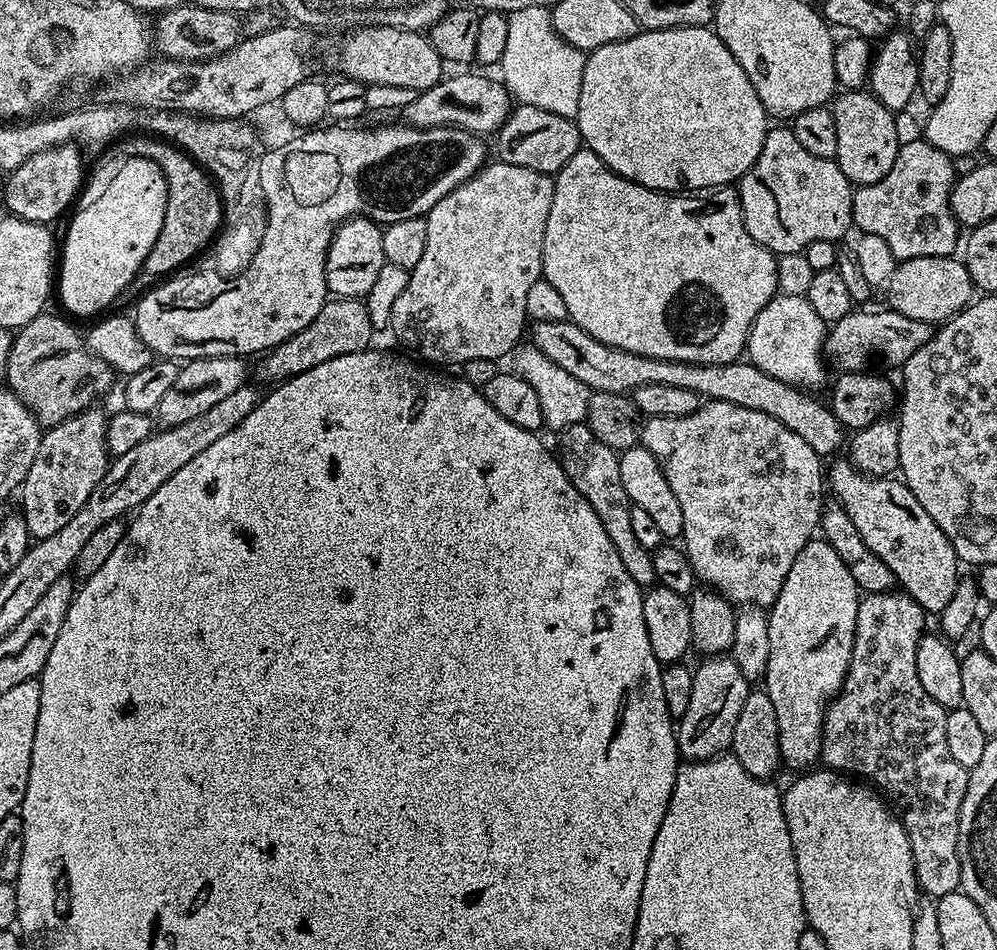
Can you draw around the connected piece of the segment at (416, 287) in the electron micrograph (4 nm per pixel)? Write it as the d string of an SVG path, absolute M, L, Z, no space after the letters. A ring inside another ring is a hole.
M499 162L485 163L480 171L474 173L466 182L462 182L462 186L450 190L450 194L446 194L446 198L442 198L428 211L426 250L422 253L418 266L414 266L409 271L409 282L406 283L406 288L394 304L390 332L393 332L410 351L417 352L421 356L421 358L419 357L421 361L429 360L429 362L424 362L432 366L444 366L440 364L462 366L470 358L490 358L499 361L500 356L506 355L507 352L515 353L517 351L516 343L523 336L525 339L526 325L529 323L526 314L526 298L530 286L534 286L534 282L542 279L542 238L546 234L546 218L550 218L550 202L554 202L554 179L549 173L526 170L526 166L510 166Z

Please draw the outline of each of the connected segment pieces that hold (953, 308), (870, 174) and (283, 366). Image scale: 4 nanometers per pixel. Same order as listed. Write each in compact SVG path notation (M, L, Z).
M955 255L923 256L901 260L890 275L886 285L888 291L887 307L911 320L926 322L936 326L939 320L948 320L956 316L974 300L974 285L963 259Z
M868 90L841 91L831 101L830 107L834 114L834 126L838 130L835 161L842 174L846 174L853 186L881 180L894 166L894 158L901 146L894 130L894 112Z
M329 298L324 301L322 310L318 310L318 318L310 322L298 334L286 338L278 346L274 346L263 357L260 364L260 376L271 382L283 382L292 376L306 374L306 370L314 370L314 366L322 366L322 362L330 362L330 358L338 358L342 354L354 354L365 351L374 336L370 315L367 313L365 301L360 298Z

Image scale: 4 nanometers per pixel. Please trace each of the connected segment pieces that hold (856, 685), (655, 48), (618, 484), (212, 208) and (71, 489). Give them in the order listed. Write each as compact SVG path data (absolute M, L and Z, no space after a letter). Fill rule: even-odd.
M903 590L869 592L861 599L848 673L844 685L829 700L828 708L824 711L820 760L828 763L825 765L829 769L853 772L848 774L856 778L869 776L873 780L871 783L889 801L892 799L900 807L898 819L908 835L916 863L919 891L925 897L939 898L960 887L958 818L962 810L962 798L966 798L969 769L958 766L958 762L954 762L954 757L950 755L950 745L946 742L948 712L941 704L934 702L934 698L922 690L922 682L918 682L916 651L920 637L926 632L924 619L926 613L919 602Z
M708 26L695 28L657 28L640 30L636 35L622 42L610 42L606 46L596 48L587 53L582 70L582 94L578 94L578 114L574 117L576 128L580 131L580 139L610 170L624 176L635 184L653 188L655 192L671 192L684 194L689 190L711 190L735 185L754 166L758 154L762 154L762 142L766 142L766 134L770 127L770 117L762 106L758 94L754 94L754 86L750 86L750 78L746 78L746 70L738 66L734 54L726 50L726 46L717 38L715 31Z
M587 423L575 424L569 428L559 429L560 452L558 448L558 459L566 478L590 502L590 510L598 514L598 522L602 522L602 530L614 542L614 550L618 550L618 558L622 558L622 566L626 566L626 574L634 578L641 589L647 590L656 584L654 574L654 562L651 551L646 546L641 546L638 537L634 534L630 523L630 514L633 503L622 486L622 474L618 470L620 458L617 452L610 450L598 438L594 438L594 430L588 428Z
M125 135L107 145L106 152L110 159L116 161L121 158L129 160L135 156L150 158L150 162L159 166L166 178L166 218L162 218L162 231L154 241L154 246L150 246L150 254L146 254L142 272L145 277L168 278L183 269L180 268L183 264L191 265L216 239L225 221L224 201L220 199L216 181L183 148L156 136L136 135Z
M93 406L66 418L41 435L38 454L34 454L34 462L18 489L26 530L33 541L50 538L50 534L62 530L62 526L82 510L94 486L102 482L110 463L108 445L104 442L108 421L109 417L104 416L100 406Z

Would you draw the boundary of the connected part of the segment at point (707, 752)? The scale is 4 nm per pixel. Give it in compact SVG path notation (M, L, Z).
M731 655L710 656L699 662L701 664L695 666L692 673L690 704L675 729L679 755L688 762L713 760L731 749L734 725L738 723L742 702L746 702L750 691L750 682L742 674L742 670L738 670L738 662L734 662Z

